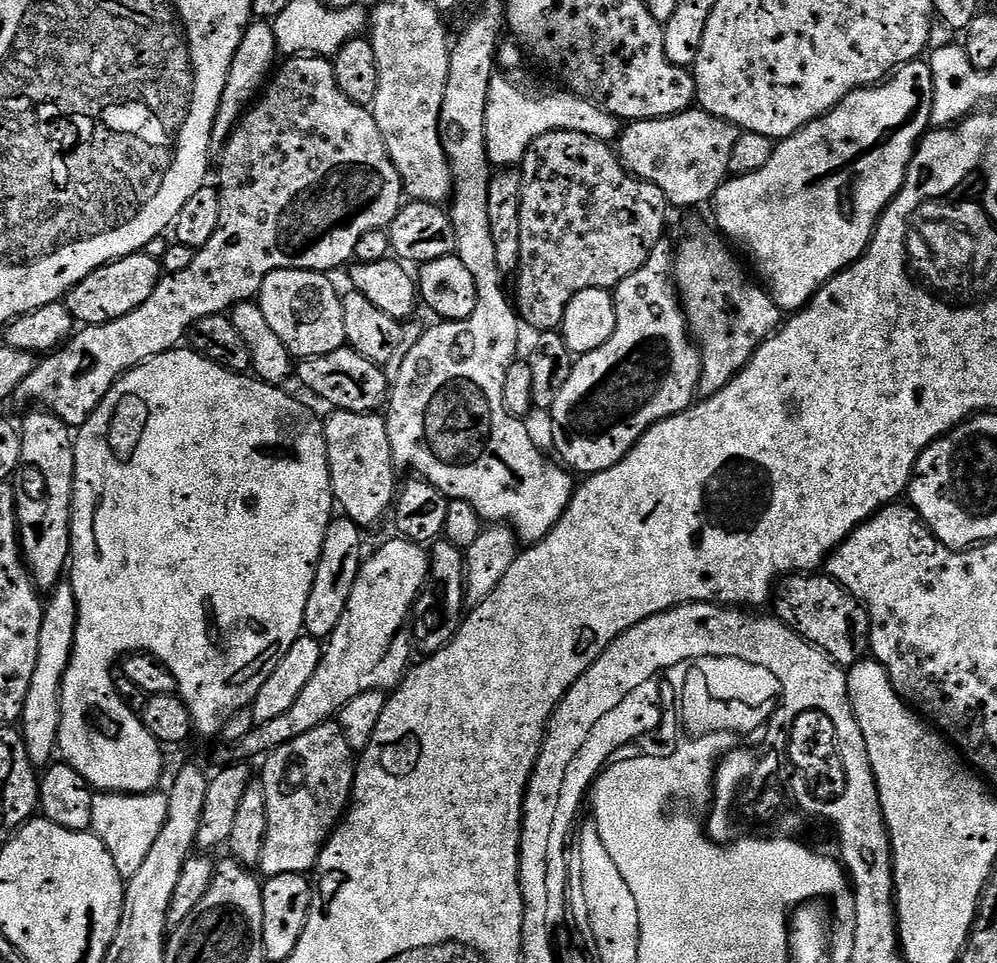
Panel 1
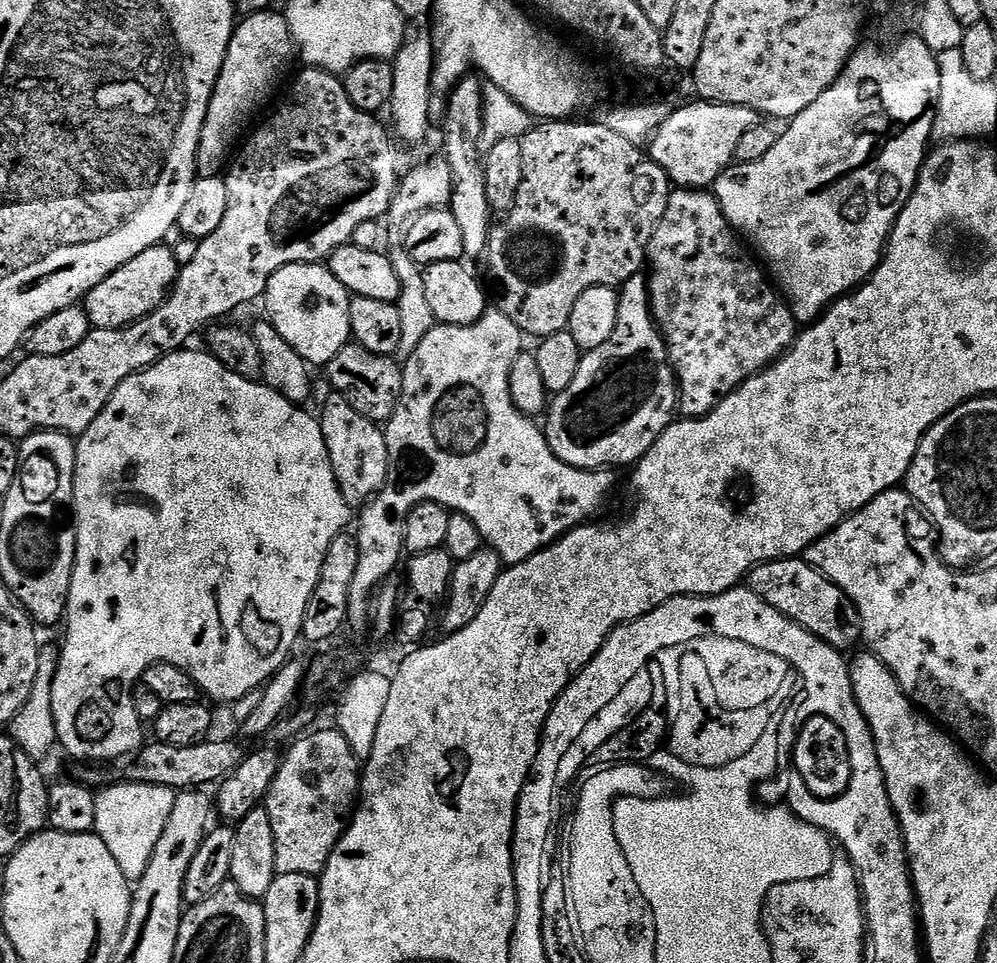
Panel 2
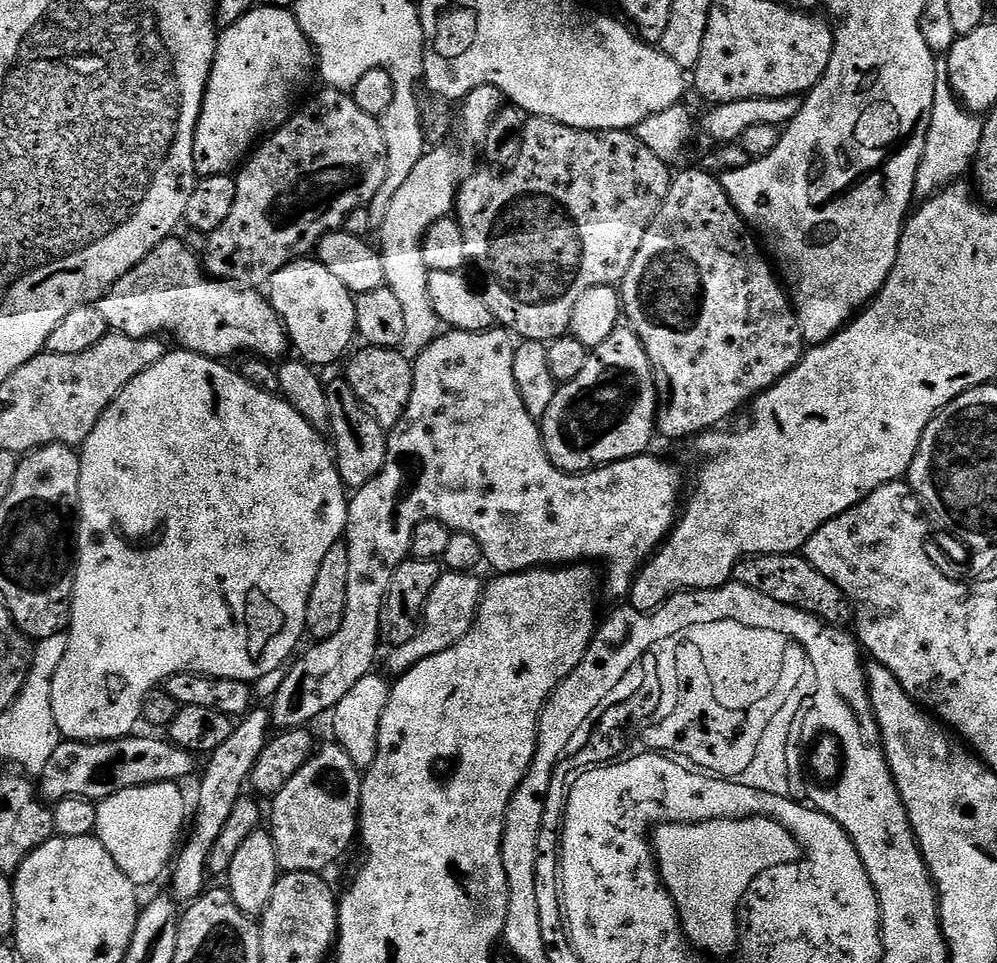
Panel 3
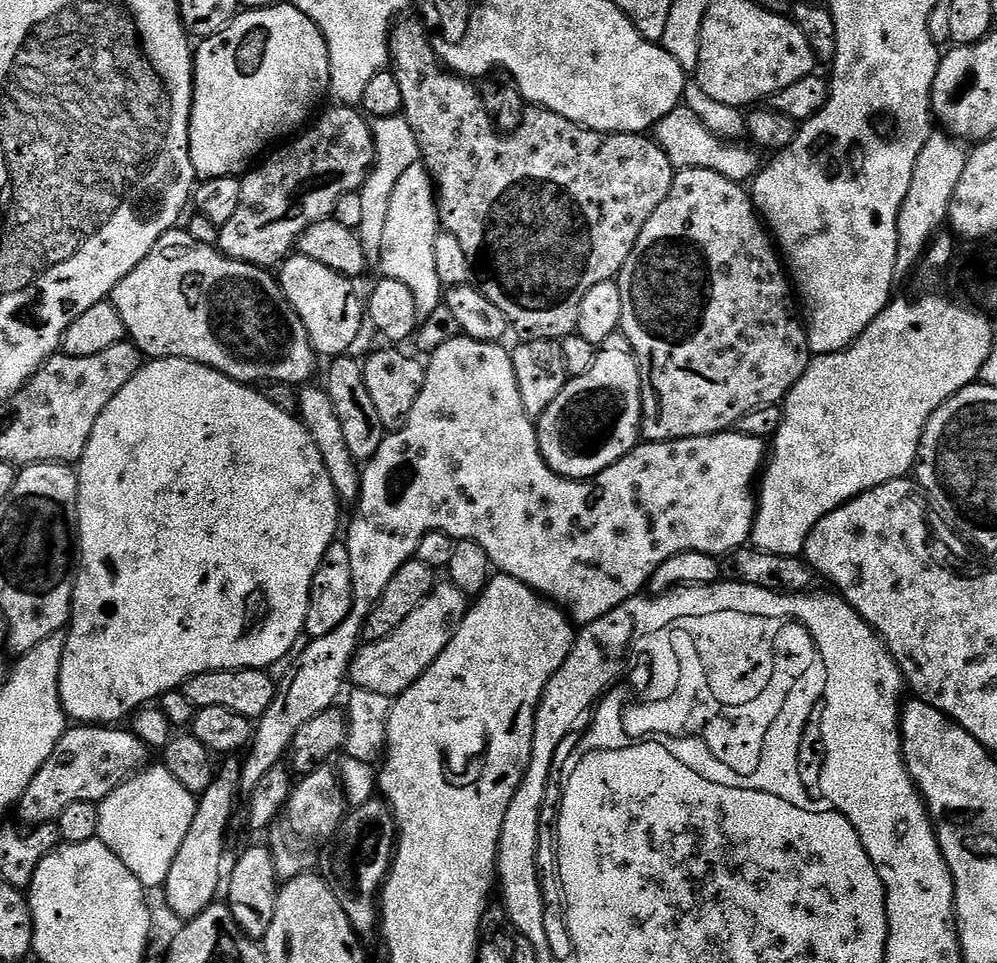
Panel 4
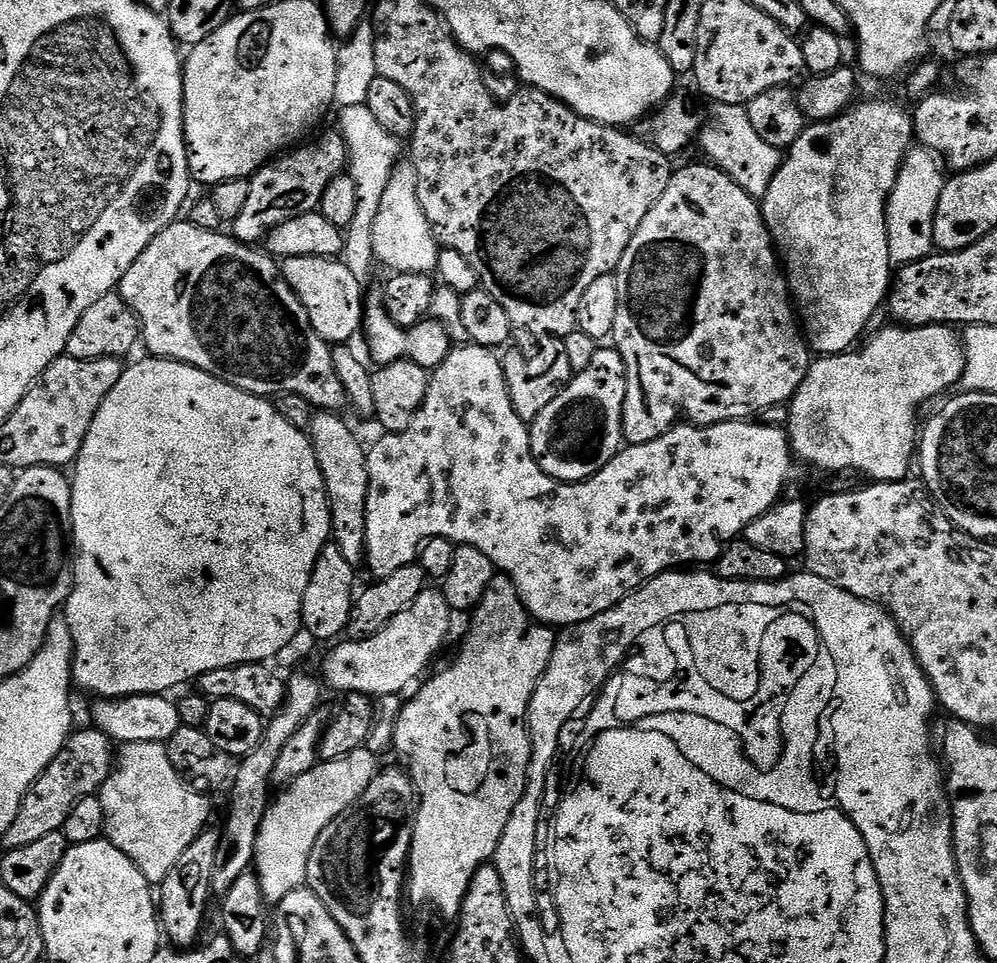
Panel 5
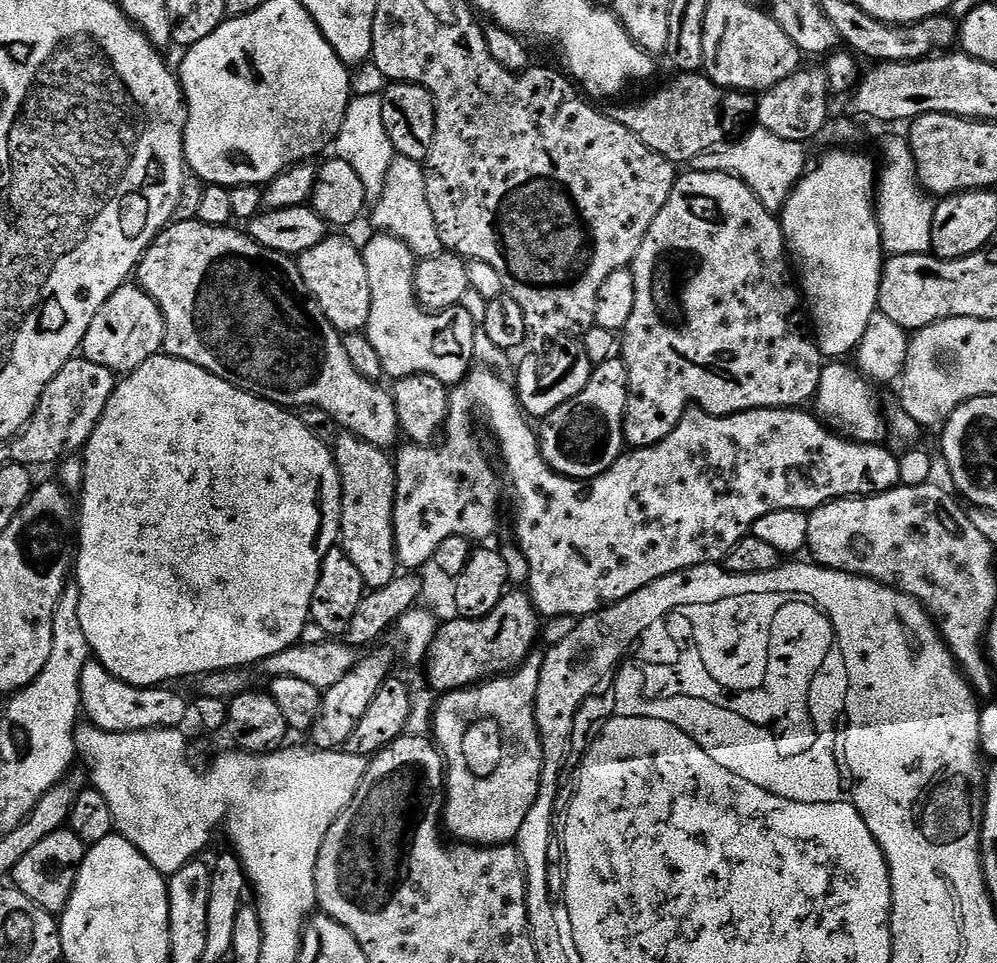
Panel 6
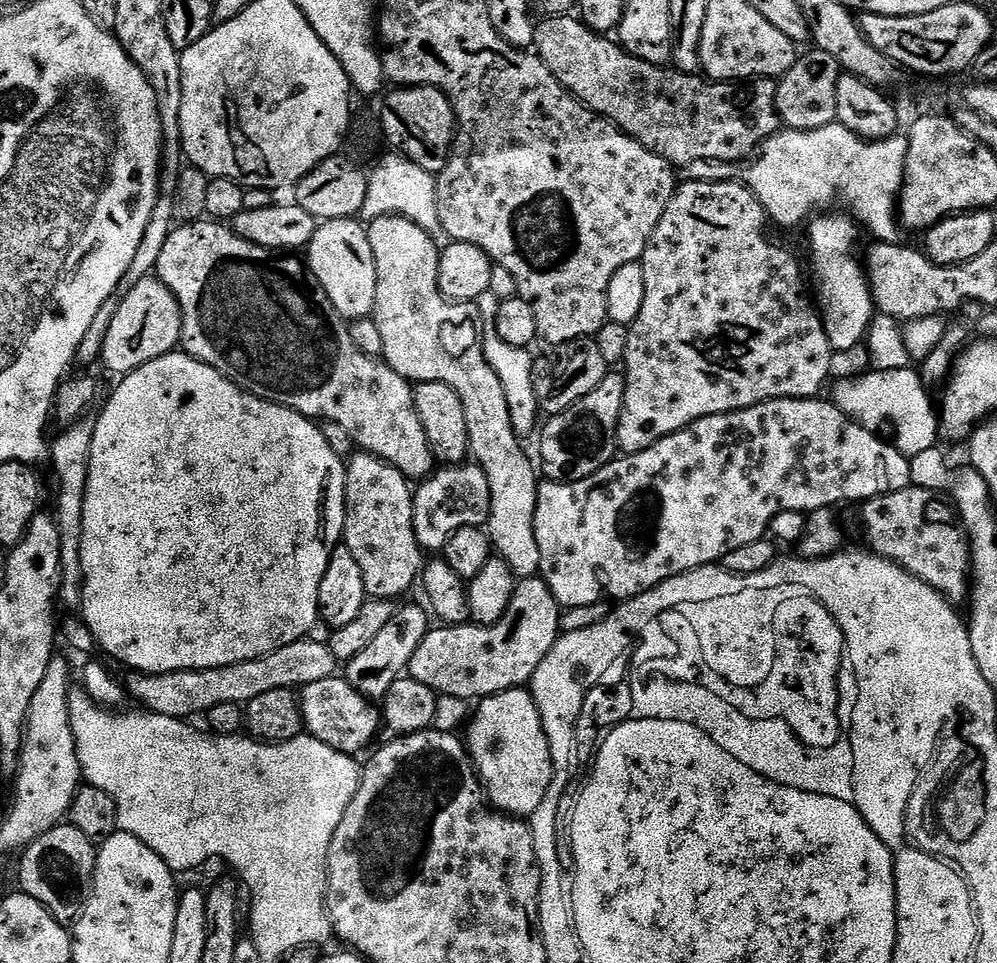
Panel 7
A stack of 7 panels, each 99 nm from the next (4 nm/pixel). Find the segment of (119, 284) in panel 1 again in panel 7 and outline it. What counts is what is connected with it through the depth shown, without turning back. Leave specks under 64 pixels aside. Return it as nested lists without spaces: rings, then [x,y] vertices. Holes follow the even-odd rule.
[[[200,218],[195,222],[188,223],[192,224],[184,224],[181,226],[181,228],[180,225],[173,227],[170,238],[166,238],[166,246],[162,246],[162,254],[158,257],[155,271],[155,275],[159,278],[159,280],[162,281],[163,284],[165,284],[165,286],[167,286],[168,289],[170,289],[170,291],[176,295],[176,301],[180,307],[180,313],[182,314],[182,332],[180,334],[179,347],[183,349],[183,351],[187,352],[188,355],[195,356],[196,359],[201,360],[203,364],[208,364],[214,370],[221,372],[221,374],[224,375],[224,377],[226,377],[230,382],[240,385],[240,387],[243,388],[245,392],[249,392],[251,396],[257,396],[260,400],[272,400],[276,404],[283,404],[284,407],[292,408],[295,412],[301,412],[303,416],[309,417],[317,422],[327,422],[329,424],[337,424],[338,426],[342,426],[342,430],[346,430],[346,434],[350,434],[353,445],[355,445],[357,449],[366,451],[370,453],[370,455],[376,456],[388,464],[393,464],[402,475],[408,477],[409,481],[419,482],[421,480],[428,479],[428,477],[431,476],[434,471],[434,457],[432,451],[430,450],[430,442],[426,438],[426,430],[422,430],[422,418],[418,418],[418,410],[414,406],[414,394],[412,393],[413,385],[405,376],[398,374],[391,366],[389,366],[389,364],[384,363],[383,359],[374,356],[367,356],[365,352],[361,350],[361,348],[354,346],[354,342],[348,333],[348,324],[345,323],[342,317],[339,316],[339,314],[337,314],[337,312],[334,310],[334,306],[330,302],[330,298],[326,298],[326,290],[322,290],[320,283],[318,283],[314,277],[312,277],[311,272],[308,270],[307,263],[305,263],[301,257],[299,260],[299,258],[296,257],[299,255],[293,254],[291,251],[273,250],[271,248],[263,248],[262,246],[258,246],[254,242],[246,242],[242,237],[236,235],[236,233],[232,231],[231,227],[225,226],[223,223],[213,222],[208,218]]]

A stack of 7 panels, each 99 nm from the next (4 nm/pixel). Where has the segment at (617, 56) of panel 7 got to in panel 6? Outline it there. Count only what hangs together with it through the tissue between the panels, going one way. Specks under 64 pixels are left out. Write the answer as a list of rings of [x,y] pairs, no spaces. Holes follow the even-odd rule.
[[[686,72],[676,74],[669,84],[662,85],[657,92],[633,104],[611,109],[610,115],[622,126],[626,126],[630,134],[650,146],[650,150],[662,154],[662,158],[671,160],[677,166],[683,166],[698,154],[709,152],[725,143],[729,139],[728,132],[735,128],[743,129],[753,119],[755,111],[756,100],[751,95],[727,92],[703,74]]]

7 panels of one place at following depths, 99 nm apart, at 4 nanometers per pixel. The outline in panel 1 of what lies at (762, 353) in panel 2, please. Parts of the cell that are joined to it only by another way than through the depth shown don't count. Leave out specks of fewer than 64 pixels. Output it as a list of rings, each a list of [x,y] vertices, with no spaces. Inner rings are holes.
[[[711,227],[709,228],[696,228],[680,245],[677,243],[672,262],[672,279],[680,297],[680,306],[684,309],[685,318],[688,319],[689,333],[696,347],[700,349],[698,392],[704,398],[722,391],[747,366],[757,348],[782,323],[780,307],[772,301],[771,295],[755,279],[752,281],[744,273],[743,266],[736,261],[735,254],[731,252],[733,249]]]

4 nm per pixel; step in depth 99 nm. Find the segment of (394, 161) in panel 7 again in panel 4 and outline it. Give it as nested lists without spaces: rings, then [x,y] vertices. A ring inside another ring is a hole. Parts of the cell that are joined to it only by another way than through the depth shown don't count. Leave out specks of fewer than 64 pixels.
[[[416,163],[398,180],[394,192],[390,195],[389,210],[386,217],[386,230],[383,231],[379,271],[387,279],[402,282],[414,294],[414,306],[417,317],[432,316],[436,311],[441,311],[442,297],[445,295],[445,285],[440,283],[438,270],[434,270],[434,242],[438,235],[438,217],[436,215],[436,198],[432,174],[424,167],[423,163]]]

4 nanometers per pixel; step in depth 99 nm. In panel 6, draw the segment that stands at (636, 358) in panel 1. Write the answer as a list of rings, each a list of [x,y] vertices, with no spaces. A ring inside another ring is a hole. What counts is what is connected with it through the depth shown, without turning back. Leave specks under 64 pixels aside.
[[[613,358],[595,365],[592,377],[586,382],[582,394],[574,394],[570,402],[562,402],[558,410],[543,417],[538,428],[540,451],[544,453],[544,461],[552,467],[552,471],[560,476],[568,476],[572,480],[593,480],[596,476],[608,471],[608,467],[622,455],[624,443],[624,411],[628,405],[628,367],[623,359]]]

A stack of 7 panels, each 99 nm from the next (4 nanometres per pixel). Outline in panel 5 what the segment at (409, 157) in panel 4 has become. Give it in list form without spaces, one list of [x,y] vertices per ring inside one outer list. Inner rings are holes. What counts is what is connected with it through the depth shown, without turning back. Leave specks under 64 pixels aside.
[[[365,104],[343,108],[338,115],[338,130],[348,146],[348,174],[354,178],[355,186],[358,187],[358,208],[355,210],[354,222],[345,233],[342,259],[354,278],[366,286],[372,276],[372,264],[376,260],[373,254],[374,221],[378,218],[379,205],[383,191],[390,182],[390,175],[400,162],[401,141],[390,135]]]

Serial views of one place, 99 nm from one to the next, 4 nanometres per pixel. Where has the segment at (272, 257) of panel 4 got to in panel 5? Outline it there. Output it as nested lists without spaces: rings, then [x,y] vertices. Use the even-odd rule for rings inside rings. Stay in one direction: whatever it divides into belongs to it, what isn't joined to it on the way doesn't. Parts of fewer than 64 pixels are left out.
[[[339,131],[328,132],[321,140],[307,144],[300,146],[305,148],[292,150],[297,152],[289,151],[273,159],[251,177],[250,199],[230,228],[231,235],[241,244],[259,245],[274,229],[282,226],[282,222],[317,211],[326,186],[349,167],[348,146]]]

